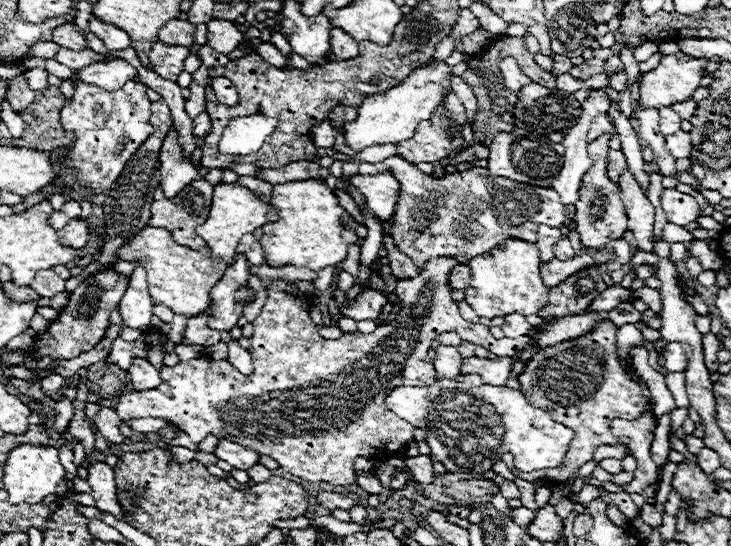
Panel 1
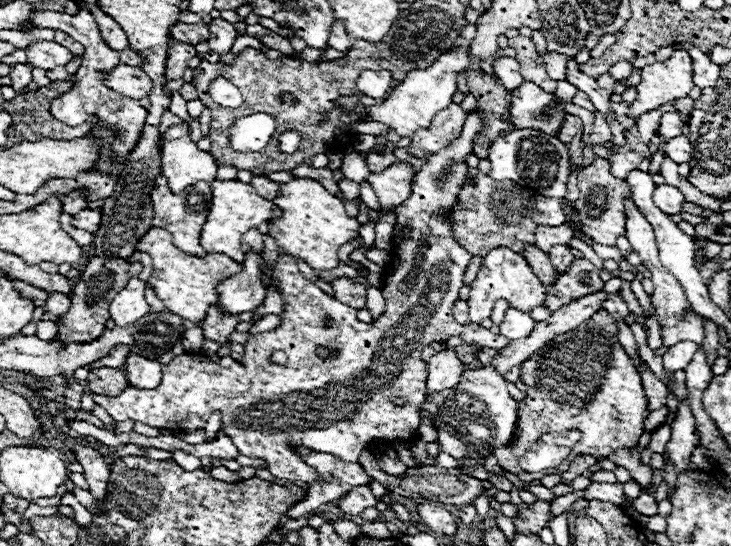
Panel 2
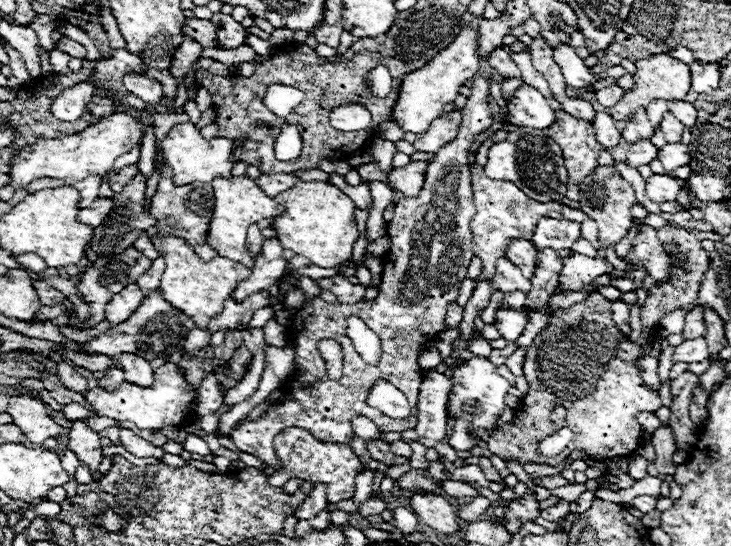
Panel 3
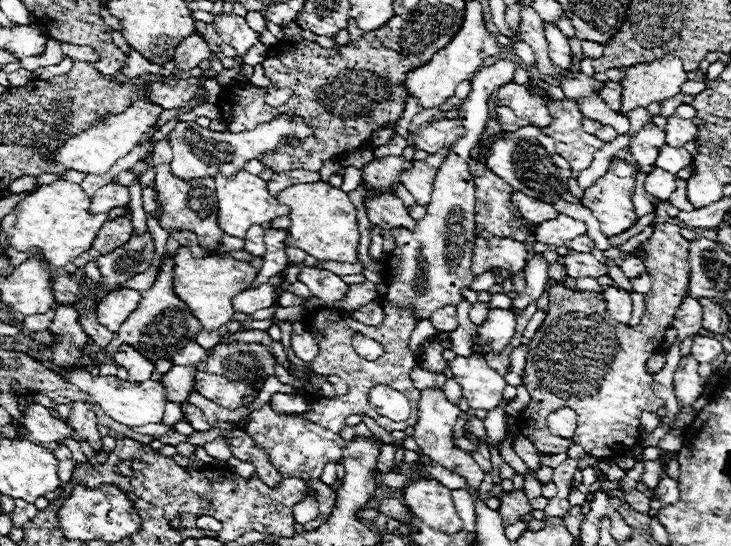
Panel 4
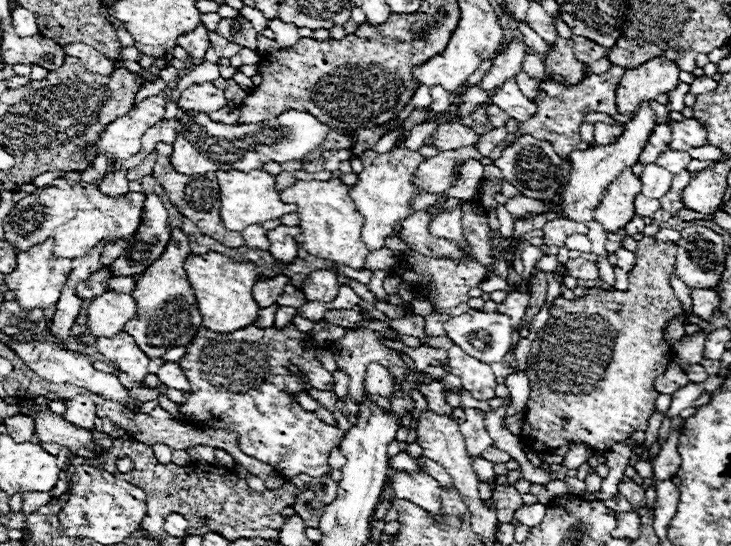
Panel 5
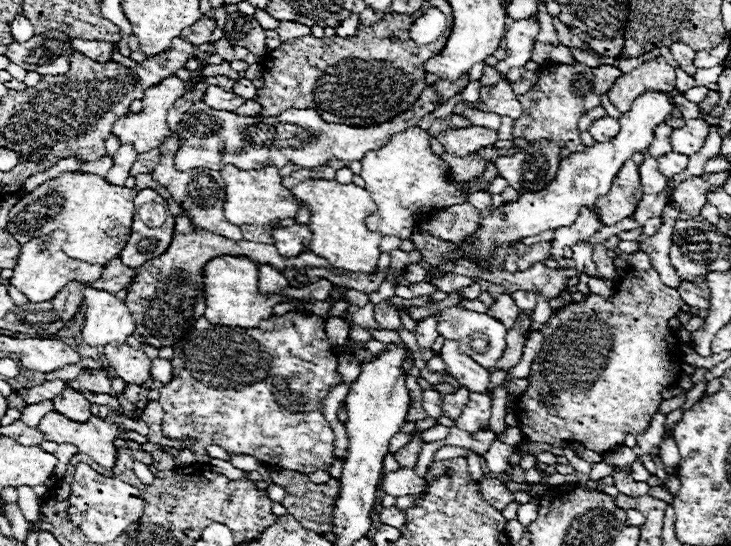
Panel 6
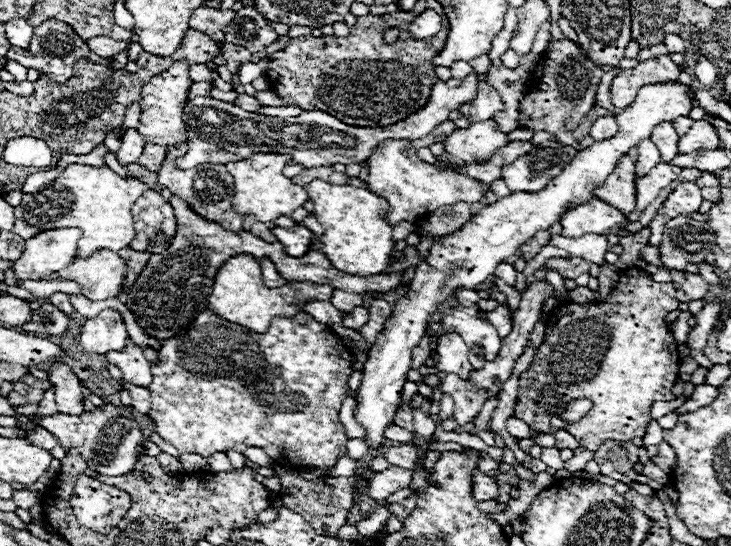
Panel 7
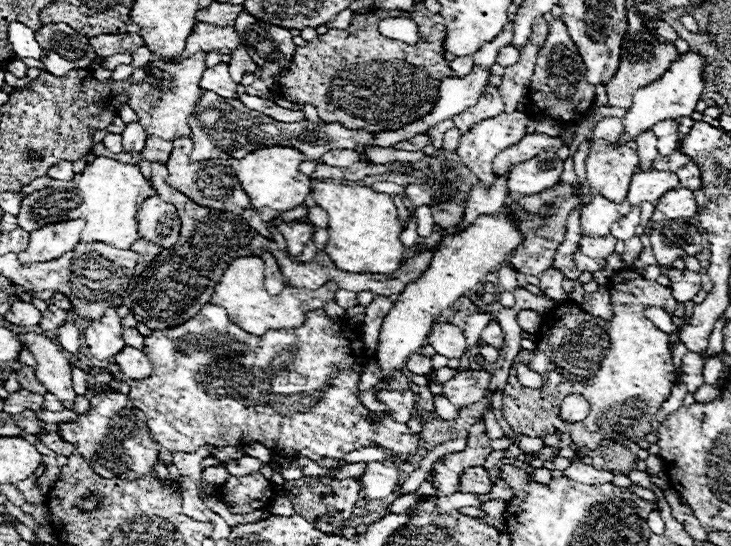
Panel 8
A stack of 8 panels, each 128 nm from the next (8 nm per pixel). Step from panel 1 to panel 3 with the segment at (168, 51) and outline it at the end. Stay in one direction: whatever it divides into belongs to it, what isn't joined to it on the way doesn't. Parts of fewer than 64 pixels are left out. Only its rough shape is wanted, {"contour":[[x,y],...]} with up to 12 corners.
{"contour":[[184,38],[170,62],[170,74],[182,78],[202,46],[192,38]]}

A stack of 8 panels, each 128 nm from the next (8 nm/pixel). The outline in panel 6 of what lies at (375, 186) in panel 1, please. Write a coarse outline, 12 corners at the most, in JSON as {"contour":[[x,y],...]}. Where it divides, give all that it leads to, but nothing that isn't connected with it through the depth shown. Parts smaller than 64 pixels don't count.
{"contour":[[488,148],[466,158],[442,154],[452,182],[480,176],[486,162],[510,150]]}

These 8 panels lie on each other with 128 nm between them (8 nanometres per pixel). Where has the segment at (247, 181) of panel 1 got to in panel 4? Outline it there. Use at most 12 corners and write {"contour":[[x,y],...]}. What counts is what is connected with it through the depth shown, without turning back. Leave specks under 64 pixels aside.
{"contour":[[308,170],[278,172],[266,182],[272,196],[294,184],[320,180],[318,172]]}

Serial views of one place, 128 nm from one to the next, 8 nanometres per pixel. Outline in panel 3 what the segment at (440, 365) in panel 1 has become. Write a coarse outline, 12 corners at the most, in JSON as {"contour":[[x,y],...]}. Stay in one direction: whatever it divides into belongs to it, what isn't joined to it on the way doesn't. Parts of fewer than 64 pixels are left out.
{"contour":[[428,370],[418,396],[418,442],[446,436],[452,380]]}

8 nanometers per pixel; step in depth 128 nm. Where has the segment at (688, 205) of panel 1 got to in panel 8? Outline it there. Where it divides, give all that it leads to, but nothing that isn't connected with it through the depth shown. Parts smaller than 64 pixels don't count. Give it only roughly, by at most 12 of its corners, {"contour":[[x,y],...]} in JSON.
{"contour":[[652,130],[636,138],[640,166],[648,170],[658,156]]}

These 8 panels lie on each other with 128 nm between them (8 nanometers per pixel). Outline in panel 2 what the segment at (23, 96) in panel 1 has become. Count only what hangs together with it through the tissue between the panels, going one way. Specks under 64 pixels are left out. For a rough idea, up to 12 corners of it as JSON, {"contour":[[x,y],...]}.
{"contour":[[14,64],[10,78],[16,94],[32,82],[30,68]]}

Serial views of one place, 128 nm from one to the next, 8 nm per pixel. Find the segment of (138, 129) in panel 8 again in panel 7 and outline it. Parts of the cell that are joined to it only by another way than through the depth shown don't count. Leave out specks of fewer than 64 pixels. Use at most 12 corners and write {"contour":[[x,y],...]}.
{"contour":[[132,128],[124,134],[116,158],[134,164],[144,148],[142,136]]}

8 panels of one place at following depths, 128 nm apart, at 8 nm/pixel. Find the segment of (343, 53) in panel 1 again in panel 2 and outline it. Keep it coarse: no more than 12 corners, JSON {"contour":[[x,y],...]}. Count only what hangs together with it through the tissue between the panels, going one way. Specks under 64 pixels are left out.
{"contour":[[334,22],[328,46],[338,52],[352,48],[352,38],[342,22]]}

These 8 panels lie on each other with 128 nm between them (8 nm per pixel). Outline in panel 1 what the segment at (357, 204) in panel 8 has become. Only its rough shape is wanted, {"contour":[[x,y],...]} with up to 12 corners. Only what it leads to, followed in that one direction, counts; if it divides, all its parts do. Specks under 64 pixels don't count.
{"contour":[[324,182],[276,184],[272,268],[344,260],[358,224]]}

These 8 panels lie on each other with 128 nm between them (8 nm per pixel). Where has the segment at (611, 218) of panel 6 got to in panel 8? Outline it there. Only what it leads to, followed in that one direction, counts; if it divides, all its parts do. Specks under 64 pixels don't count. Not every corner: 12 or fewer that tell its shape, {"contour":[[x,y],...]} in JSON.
{"contour":[[594,140],[586,180],[610,202],[624,202],[638,154]]}

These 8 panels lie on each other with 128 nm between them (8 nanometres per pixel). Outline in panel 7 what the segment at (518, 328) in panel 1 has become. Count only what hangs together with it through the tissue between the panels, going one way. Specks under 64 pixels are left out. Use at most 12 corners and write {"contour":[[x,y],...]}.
{"contour":[[476,306],[448,308],[440,324],[470,350],[474,368],[496,358],[502,338]]}

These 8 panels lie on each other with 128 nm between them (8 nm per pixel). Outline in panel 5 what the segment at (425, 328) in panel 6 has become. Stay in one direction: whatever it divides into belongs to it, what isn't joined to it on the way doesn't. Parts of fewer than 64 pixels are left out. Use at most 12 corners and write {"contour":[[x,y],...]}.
{"contour":[[450,314],[426,316],[426,334],[444,336],[444,322]]}

